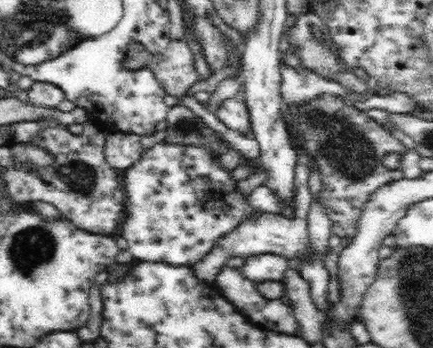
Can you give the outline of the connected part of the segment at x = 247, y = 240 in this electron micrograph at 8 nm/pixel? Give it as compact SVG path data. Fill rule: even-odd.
M301 155L298 156L295 184L299 189L299 195L297 196L297 216L289 219L277 214L271 214L271 212L256 212L255 210L242 215L239 218L239 222L231 230L227 230L227 232L219 234L217 238L211 240L211 248L192 267L196 277L205 281L216 281L215 272L217 272L217 268L221 264L224 265L229 258L235 258L235 256L248 258L263 252L275 252L293 259L293 256L297 252L301 252L301 250L305 250L307 246L310 246L305 218L308 216L313 197L312 190L310 189L309 170L303 165L303 157Z

